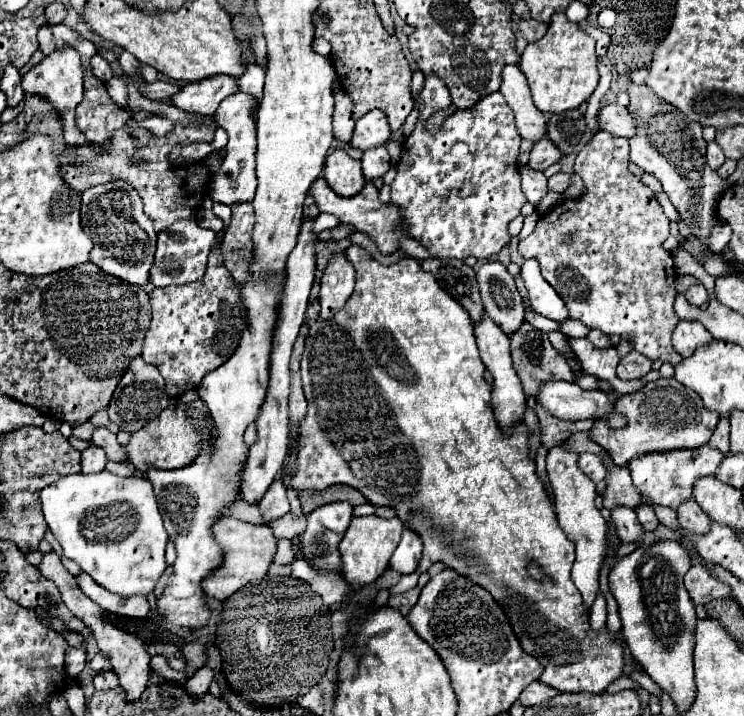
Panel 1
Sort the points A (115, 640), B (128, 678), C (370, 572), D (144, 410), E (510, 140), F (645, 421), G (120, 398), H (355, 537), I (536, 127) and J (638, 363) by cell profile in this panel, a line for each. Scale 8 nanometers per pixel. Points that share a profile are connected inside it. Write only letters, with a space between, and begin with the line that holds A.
A B
C H
D G
E
F
I
J

